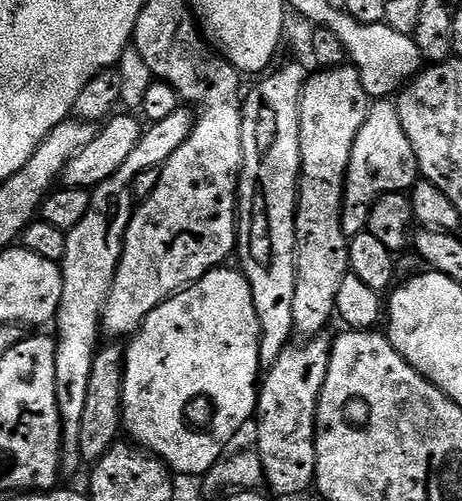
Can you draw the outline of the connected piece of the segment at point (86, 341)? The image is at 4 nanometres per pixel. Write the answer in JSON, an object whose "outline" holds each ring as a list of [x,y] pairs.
{"outline":[[[182,105],[164,120],[151,122],[143,130],[140,141],[136,141],[136,149],[132,149],[132,153],[128,153],[128,157],[120,164],[120,169],[116,169],[116,173],[112,173],[112,177],[108,177],[108,181],[104,181],[100,186],[90,191],[88,213],[84,213],[80,225],[76,225],[66,232],[64,257],[60,264],[62,292],[60,293],[60,309],[56,320],[56,328],[58,327],[58,335],[56,334],[56,405],[58,406],[58,416],[62,422],[60,471],[63,476],[76,474],[78,466],[83,466],[84,463],[80,453],[80,421],[84,418],[84,404],[88,397],[88,381],[92,374],[92,361],[100,346],[98,335],[100,336],[102,331],[102,310],[108,301],[108,293],[114,284],[116,269],[120,265],[120,257],[128,233],[128,225],[136,210],[134,182],[140,173],[144,173],[144,169],[152,169],[153,167],[161,169],[168,161],[168,157],[172,157],[172,153],[176,153],[176,149],[180,149],[182,142],[190,136],[191,126],[191,112]]]}

